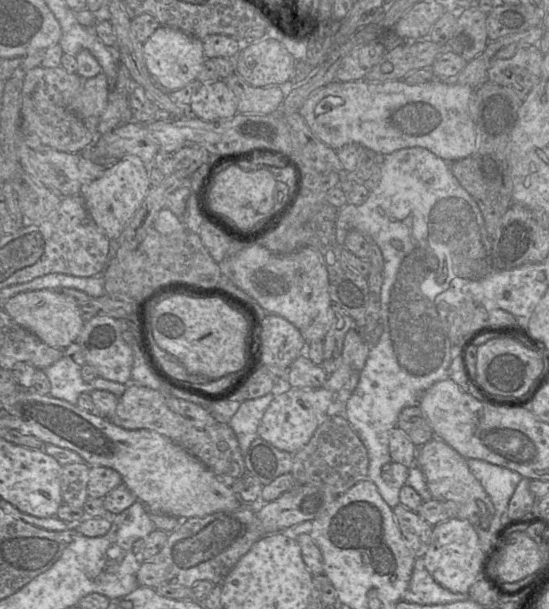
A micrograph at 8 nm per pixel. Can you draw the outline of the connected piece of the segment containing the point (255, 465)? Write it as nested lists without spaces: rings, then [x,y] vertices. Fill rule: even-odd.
[[[257,437],[244,455],[246,473],[257,478],[263,486],[268,485],[277,477],[291,473],[293,456]]]

